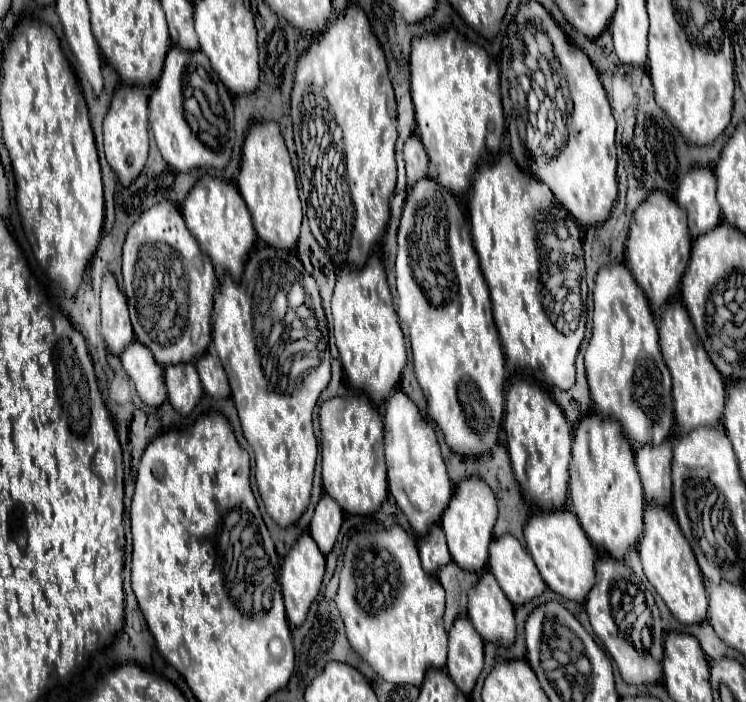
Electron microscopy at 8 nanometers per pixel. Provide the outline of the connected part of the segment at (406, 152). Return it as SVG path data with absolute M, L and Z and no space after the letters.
M417 134L409 136L409 140L403 148L403 158L405 158L405 166L407 166L407 186L413 186L419 178L427 176L429 156Z

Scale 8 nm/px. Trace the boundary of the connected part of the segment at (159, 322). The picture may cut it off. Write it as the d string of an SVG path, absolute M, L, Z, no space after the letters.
M165 200L143 212L141 218L131 226L123 246L123 288L129 300L135 338L153 352L155 360L161 366L193 362L207 350L211 342L211 312L215 286L215 268L211 260L207 260L207 256L199 252L199 244L195 244L195 238L185 226L179 208Z

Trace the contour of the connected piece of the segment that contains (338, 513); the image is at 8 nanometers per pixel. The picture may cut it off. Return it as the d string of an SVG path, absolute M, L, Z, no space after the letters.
M323 494L309 526L311 536L323 554L329 554L333 550L341 522L343 522L343 510L331 496Z

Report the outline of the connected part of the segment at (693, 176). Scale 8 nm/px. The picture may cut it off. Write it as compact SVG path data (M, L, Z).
M707 166L689 170L677 188L675 200L683 210L687 210L689 230L693 238L701 236L703 232L709 232L721 222L715 190L715 174Z

